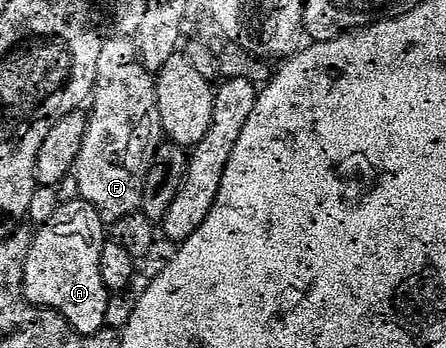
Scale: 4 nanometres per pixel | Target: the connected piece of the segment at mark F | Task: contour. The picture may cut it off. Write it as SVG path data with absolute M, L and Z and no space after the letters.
M112 35L112 38L109 36L107 40L105 40L104 45L98 51L96 84L92 90L90 98L90 106L91 105L92 114L90 112L87 114L86 124L84 126L84 138L80 144L80 150L76 156L76 164L74 166L74 180L78 183L78 191L80 192L79 200L91 205L97 214L101 213L102 216L109 217L109 219L125 217L126 215L137 212L140 208L146 171L154 159L154 151L159 147L162 140L162 130L160 127L160 120L158 119L158 103L156 102L156 82L153 74L140 62L140 58L136 52L135 40L129 39L127 36L119 35Z

